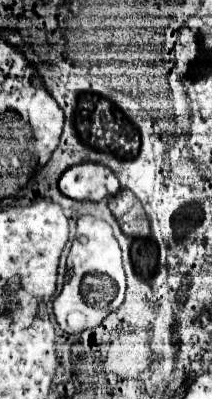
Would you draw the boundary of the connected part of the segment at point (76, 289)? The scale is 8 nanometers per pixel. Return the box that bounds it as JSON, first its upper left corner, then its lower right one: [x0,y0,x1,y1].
[54,216,126,334]

